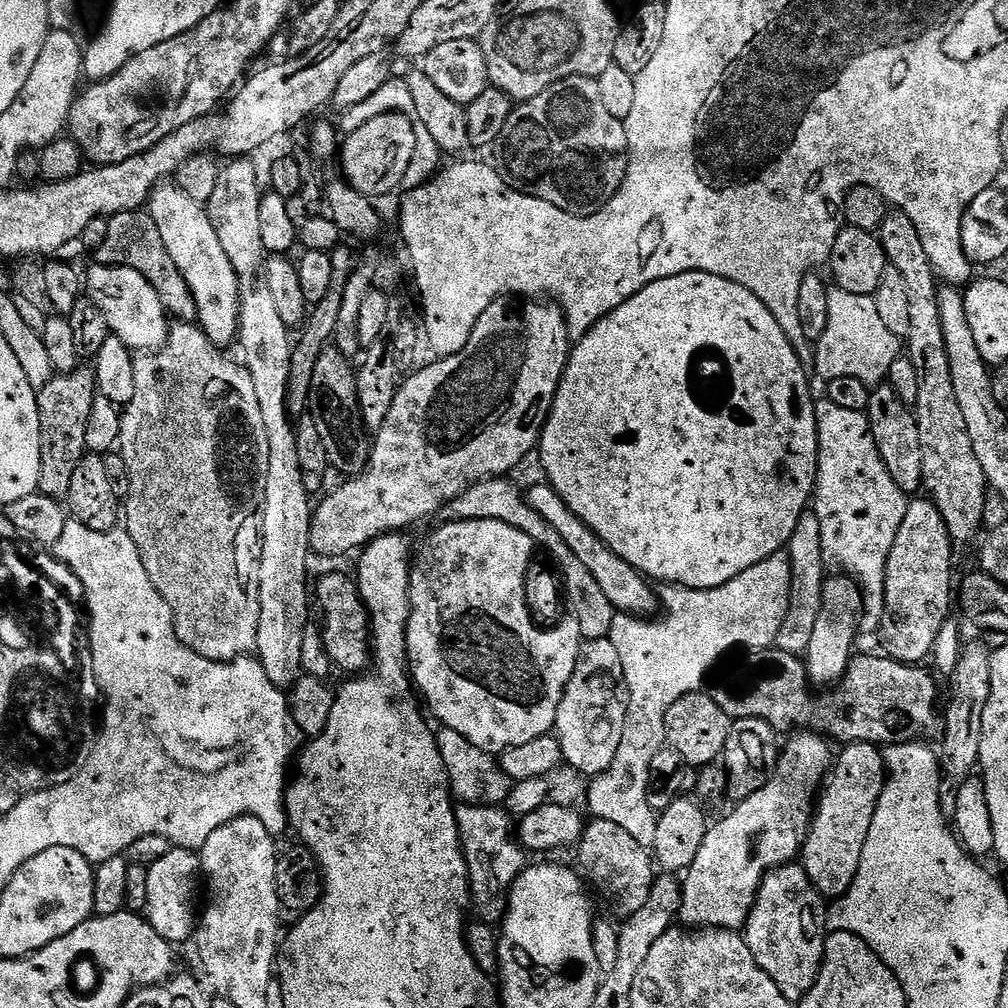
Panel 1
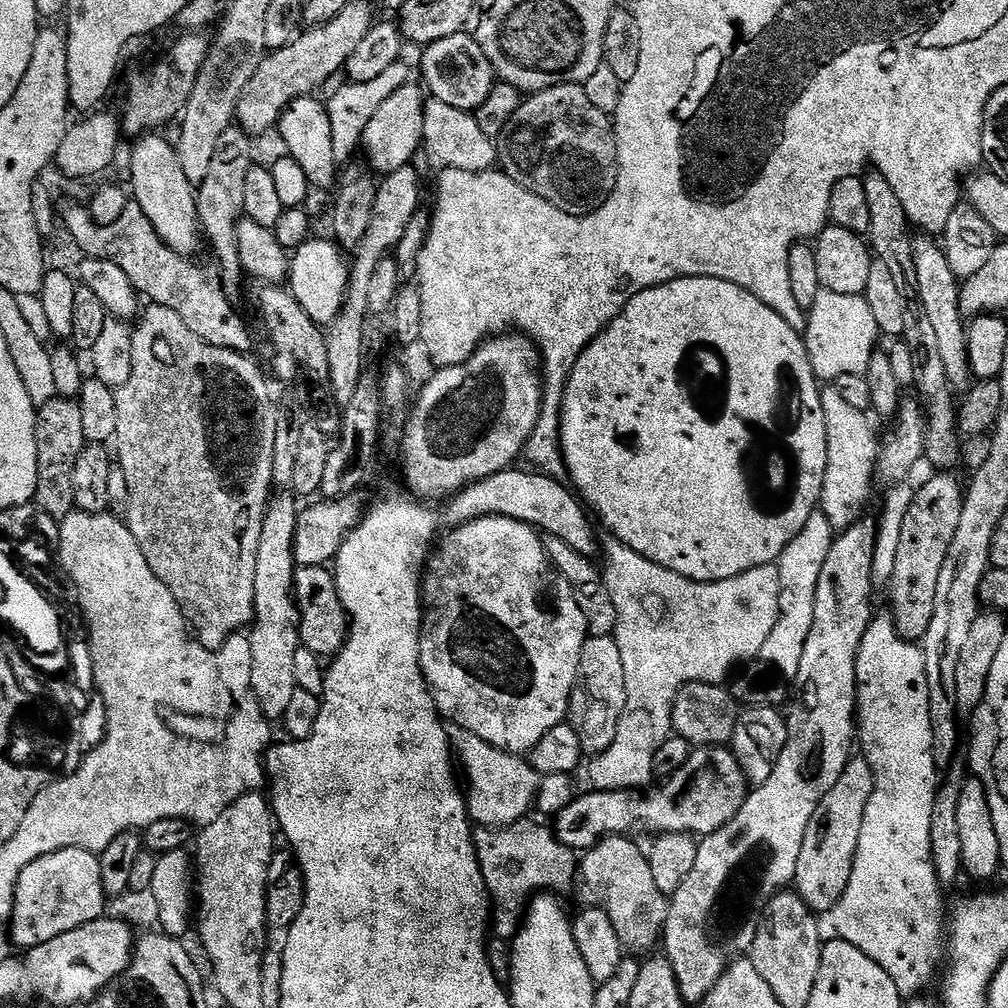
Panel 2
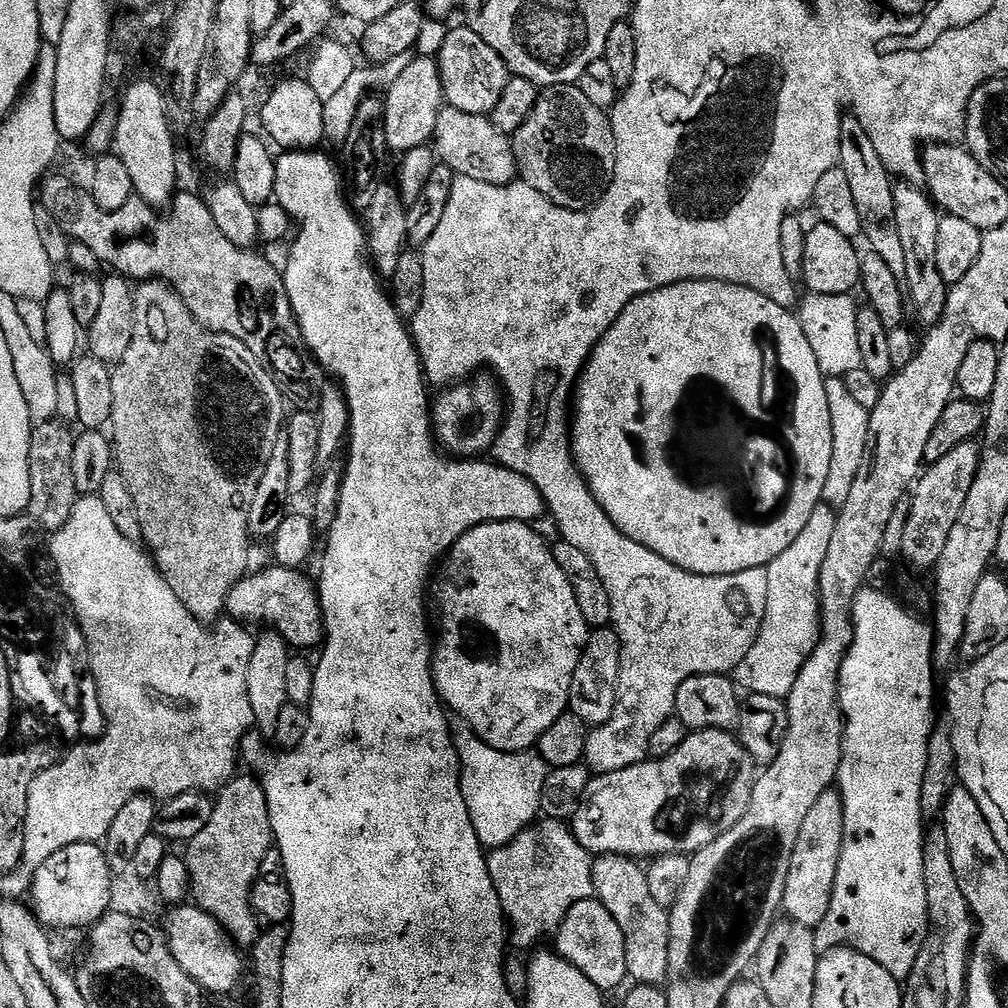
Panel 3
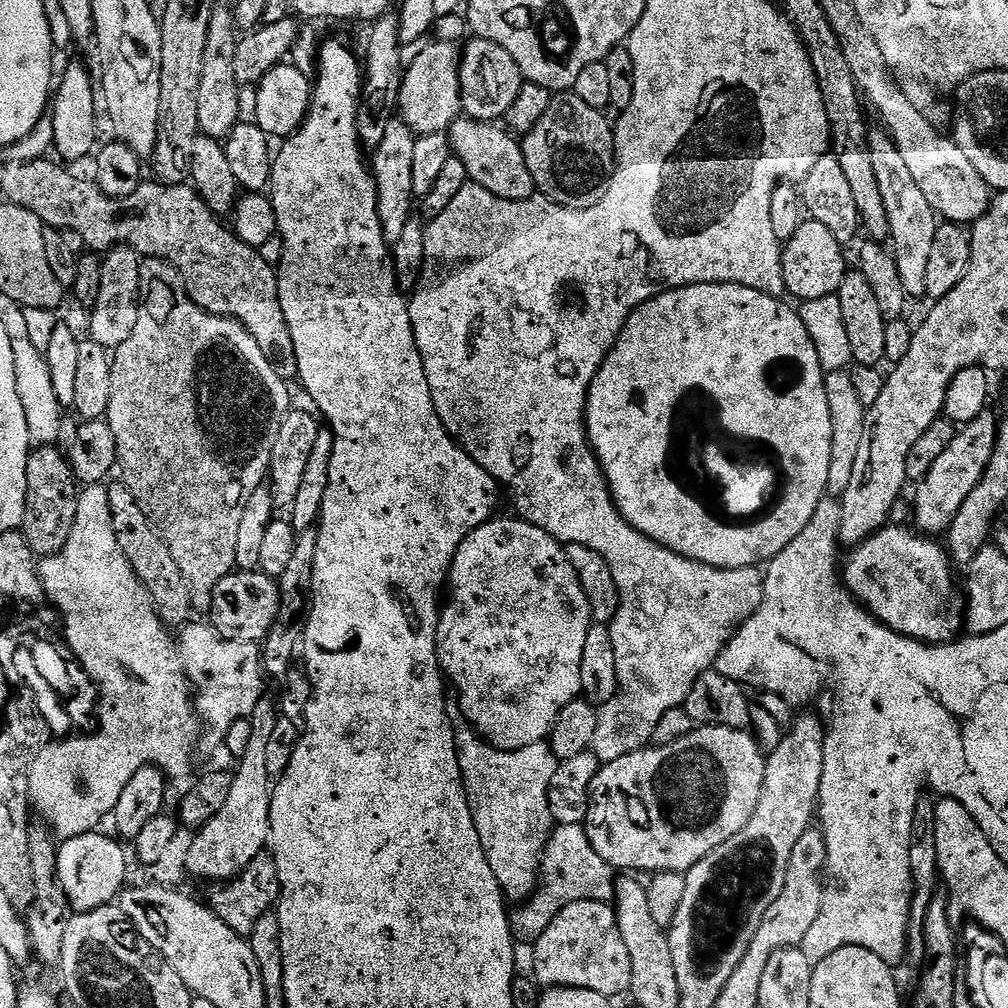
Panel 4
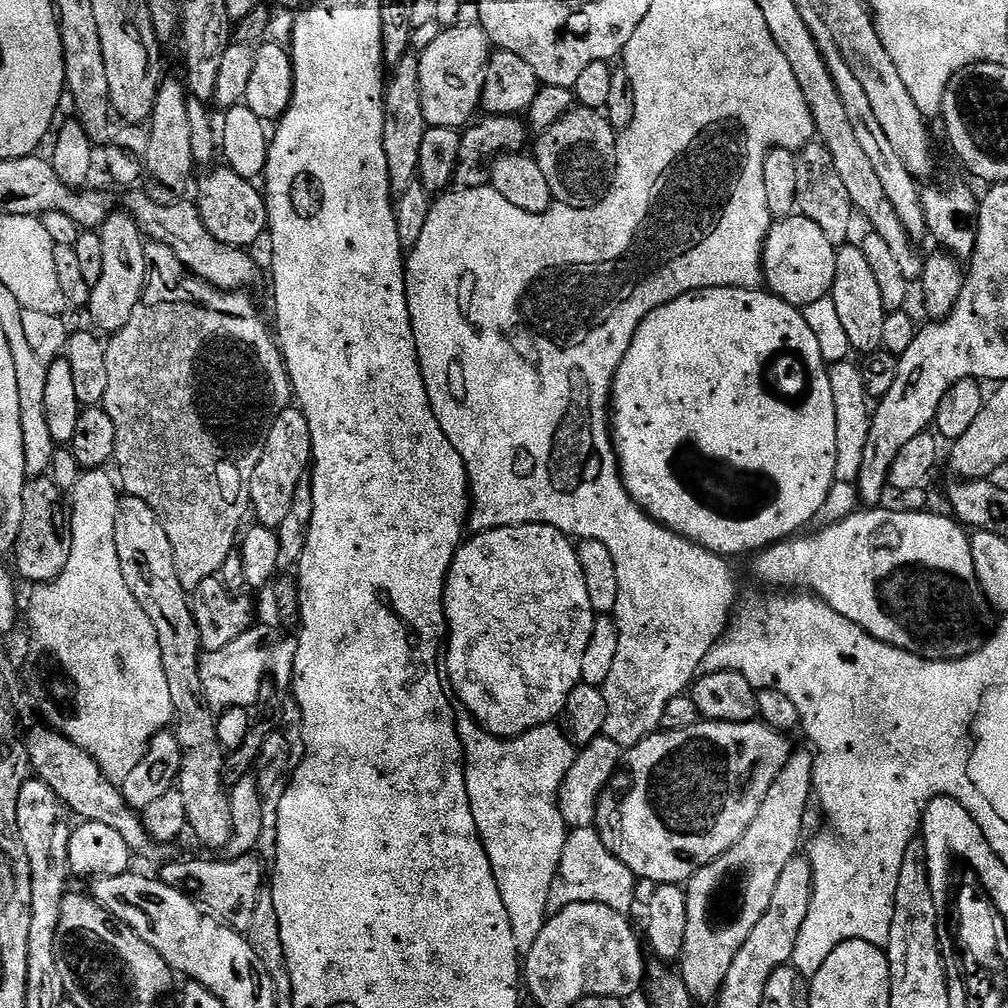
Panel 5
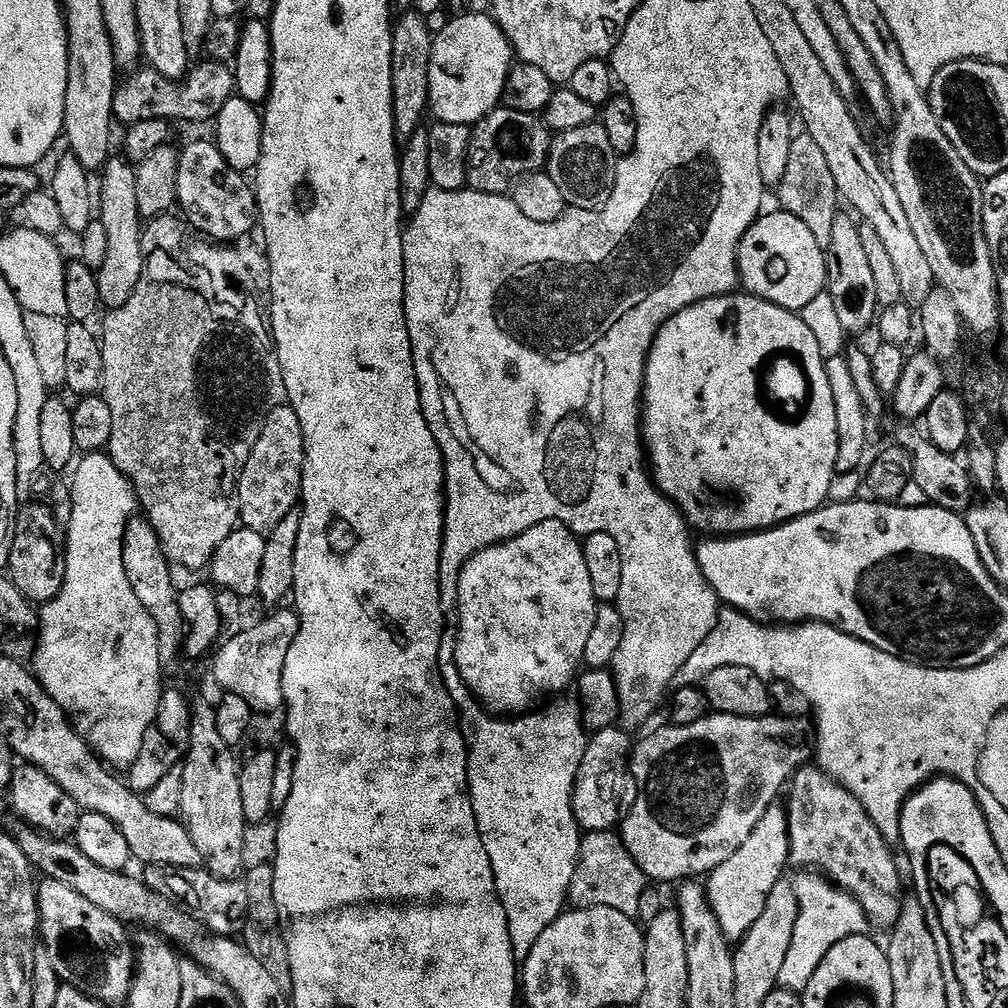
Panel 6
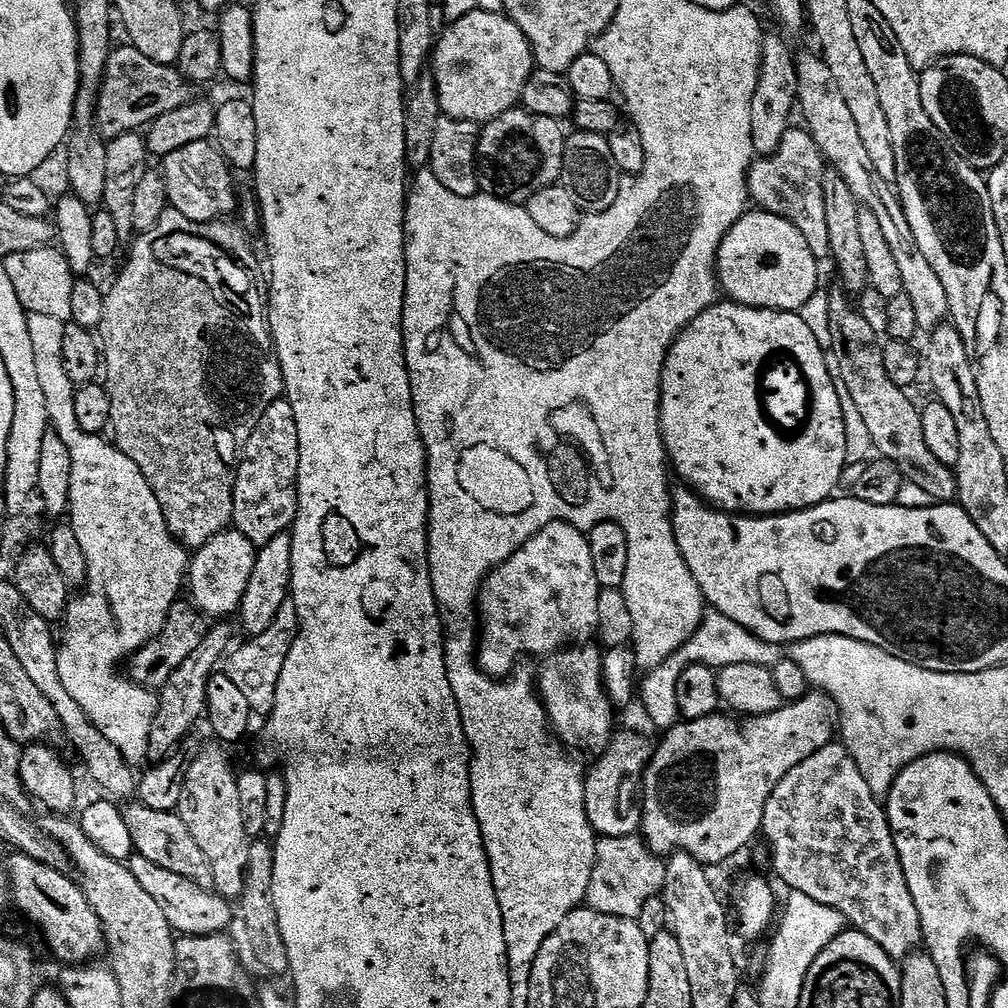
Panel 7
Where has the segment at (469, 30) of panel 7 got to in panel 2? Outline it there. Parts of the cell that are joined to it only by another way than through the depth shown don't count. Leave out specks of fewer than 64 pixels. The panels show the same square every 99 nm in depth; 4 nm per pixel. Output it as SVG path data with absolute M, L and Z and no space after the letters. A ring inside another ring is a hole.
M409 82L394 91L386 102L369 118L362 137L362 152L365 152L366 163L373 172L387 174L399 168L409 167L417 153L421 151L424 135L422 118L424 117L425 93L419 83Z

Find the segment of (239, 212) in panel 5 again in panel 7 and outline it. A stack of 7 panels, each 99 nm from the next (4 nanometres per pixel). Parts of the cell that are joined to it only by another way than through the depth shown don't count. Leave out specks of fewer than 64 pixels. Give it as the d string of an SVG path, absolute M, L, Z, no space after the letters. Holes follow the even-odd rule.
M208 140L193 142L162 160L162 175L171 211L190 223L210 223L231 217L238 208L236 184L232 181L233 169L229 168L215 143Z

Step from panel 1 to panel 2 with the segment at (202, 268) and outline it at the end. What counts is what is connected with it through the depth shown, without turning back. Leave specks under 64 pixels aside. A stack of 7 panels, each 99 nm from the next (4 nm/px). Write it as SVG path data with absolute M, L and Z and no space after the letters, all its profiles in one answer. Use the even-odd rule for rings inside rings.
M145 134L135 141L132 161L128 172L132 175L130 196L134 203L146 214L154 231L178 254L189 257L202 244L202 229L196 218L196 194L194 186L186 178L182 165L176 157L171 139L163 140L160 134Z

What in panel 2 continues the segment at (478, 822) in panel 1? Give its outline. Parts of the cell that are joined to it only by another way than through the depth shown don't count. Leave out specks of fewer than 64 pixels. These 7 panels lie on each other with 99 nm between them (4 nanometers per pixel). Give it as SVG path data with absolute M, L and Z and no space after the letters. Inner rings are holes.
M525 818L507 824L505 828L477 827L474 832L478 866L488 887L490 908L494 915L490 924L495 935L509 942L515 940L527 913L530 901L537 893L561 894L578 880L578 856L567 848L551 827L539 819Z

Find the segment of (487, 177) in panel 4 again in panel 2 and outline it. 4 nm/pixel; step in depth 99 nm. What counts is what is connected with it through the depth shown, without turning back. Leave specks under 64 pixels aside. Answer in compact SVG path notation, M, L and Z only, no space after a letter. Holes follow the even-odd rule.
M425 99L422 134L424 135L423 151L433 165L437 164L437 169L453 168L454 170L470 170L471 172L488 172L491 169L491 164L497 163L497 145L494 143L493 137L482 134L482 126L478 126L475 115L458 110L454 106L446 106L446 102L441 100Z

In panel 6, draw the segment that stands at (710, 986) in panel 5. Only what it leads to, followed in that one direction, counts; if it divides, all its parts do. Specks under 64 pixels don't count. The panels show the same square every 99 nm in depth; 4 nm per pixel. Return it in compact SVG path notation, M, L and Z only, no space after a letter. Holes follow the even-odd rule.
M773 806L762 814L754 834L738 846L735 854L730 854L722 866L711 873L706 880L708 900L712 903L719 918L724 935L729 941L739 942L744 935L758 922L762 910L766 910L766 898L779 880L785 879L784 867L790 864L790 838L788 837L788 813L783 807Z

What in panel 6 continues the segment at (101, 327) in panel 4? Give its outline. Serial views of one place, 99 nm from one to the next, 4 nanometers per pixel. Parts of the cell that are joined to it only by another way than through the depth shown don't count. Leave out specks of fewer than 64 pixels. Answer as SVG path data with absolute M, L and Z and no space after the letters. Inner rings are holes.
M113 155L102 169L98 188L98 220L107 233L106 262L96 272L100 302L105 309L120 308L134 294L143 276L144 256L142 217L138 210L136 164L123 155Z

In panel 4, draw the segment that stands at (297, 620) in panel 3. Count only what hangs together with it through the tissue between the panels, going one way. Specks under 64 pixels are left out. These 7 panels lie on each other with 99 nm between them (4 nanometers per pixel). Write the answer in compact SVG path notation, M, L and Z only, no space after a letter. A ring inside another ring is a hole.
M234 570L212 591L210 623L217 636L230 642L256 644L264 642L279 617L280 585L265 572Z

